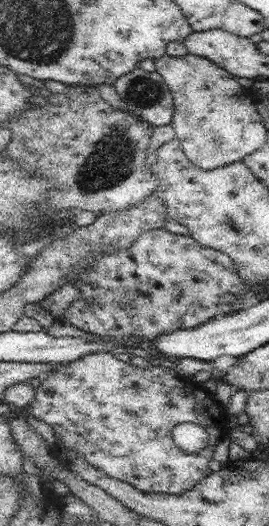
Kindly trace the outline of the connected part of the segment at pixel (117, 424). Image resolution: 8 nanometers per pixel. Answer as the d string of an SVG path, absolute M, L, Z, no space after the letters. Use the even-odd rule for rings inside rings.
M98 351L84 355L70 363L55 363L57 370L37 389L37 397L29 413L46 422L60 435L67 448L76 449L78 454L110 476L124 479L150 493L184 494L194 490L213 471L210 462L216 454L216 446L228 436L230 416L214 393L195 380L181 377L175 371L158 365L135 366L124 362L110 351ZM183 422L200 423L212 435L212 447L207 452L188 454L176 442L174 429Z

